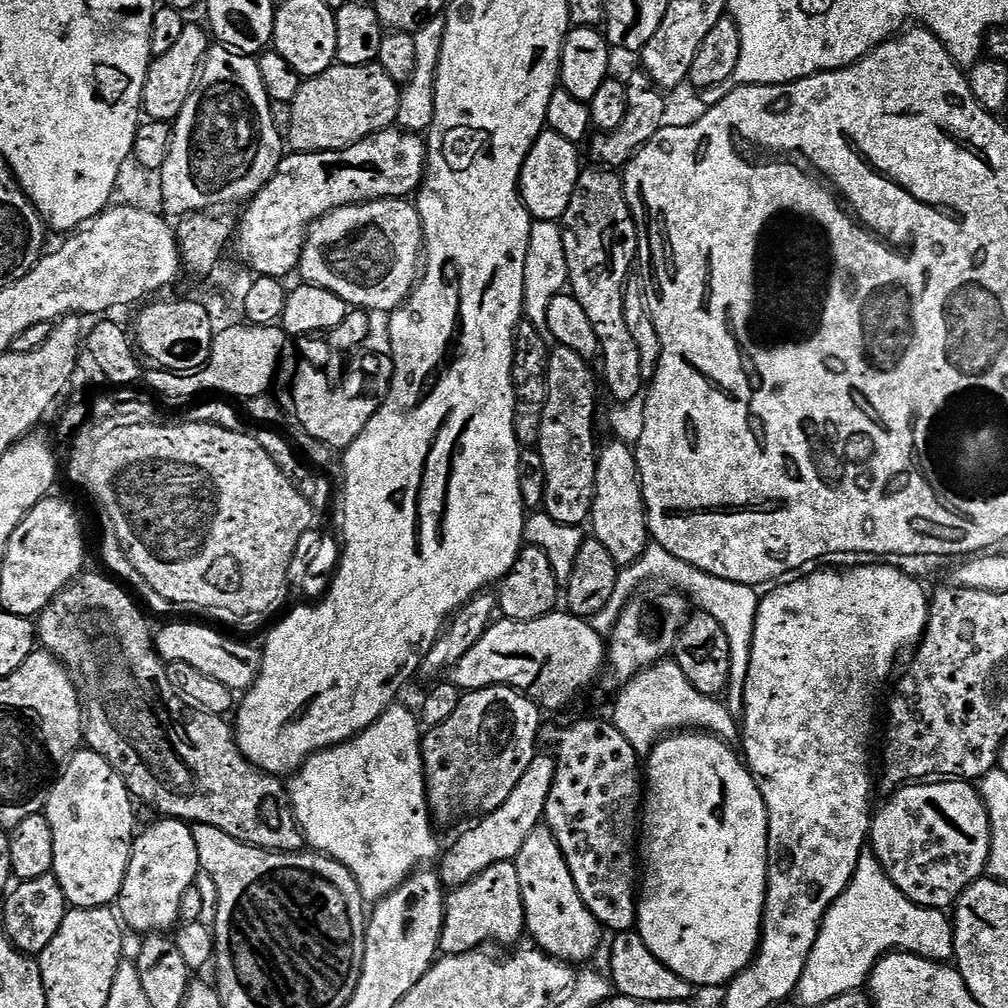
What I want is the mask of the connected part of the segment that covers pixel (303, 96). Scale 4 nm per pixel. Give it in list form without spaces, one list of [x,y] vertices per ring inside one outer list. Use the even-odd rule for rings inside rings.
[[[335,63],[317,76],[307,77],[301,83],[297,96],[291,106],[290,134],[286,144],[292,152],[337,152],[343,148],[362,142],[367,136],[383,132],[385,128],[396,124],[396,115],[400,105],[401,85],[394,83],[390,74],[382,70],[377,63],[366,66],[346,66]]]

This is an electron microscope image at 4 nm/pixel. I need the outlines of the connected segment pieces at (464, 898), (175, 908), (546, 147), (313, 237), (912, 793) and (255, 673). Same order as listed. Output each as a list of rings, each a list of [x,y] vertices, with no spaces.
[[[513,861],[498,862],[490,866],[482,874],[478,874],[461,888],[453,888],[447,893],[444,902],[444,925],[440,935],[440,952],[445,956],[457,956],[474,952],[485,947],[488,939],[497,940],[500,944],[512,946],[521,935],[525,935],[524,927],[524,903],[522,902],[522,886],[518,886],[518,870]]]
[[[160,818],[157,824],[141,831],[132,841],[132,857],[126,870],[126,878],[122,882],[122,890],[118,901],[118,915],[129,929],[139,934],[168,934],[181,923],[180,911],[182,898],[186,890],[195,885],[196,877],[200,875],[200,859],[198,846],[194,842],[192,824],[183,820]]]
[[[547,130],[540,133],[530,154],[526,154],[526,162],[520,171],[520,201],[532,215],[533,221],[563,221],[570,206],[570,198],[574,198],[574,190],[578,186],[578,178],[582,171],[580,151],[577,145],[566,142],[562,134],[554,134]]]
[[[411,199],[347,204],[309,228],[298,272],[307,283],[338,294],[353,309],[391,314],[416,287],[423,251],[424,227]]]
[[[936,778],[931,782],[913,782],[906,784],[902,788],[897,788],[891,793],[892,796],[884,805],[875,809],[872,817],[870,829],[870,851],[878,858],[878,862],[884,868],[885,874],[898,886],[906,898],[910,898],[916,904],[921,904],[923,908],[938,908],[948,910],[955,905],[956,899],[966,891],[975,880],[981,879],[985,875],[988,866],[988,855],[991,850],[991,824],[988,817],[988,809],[984,805],[983,798],[980,796],[980,789],[975,783],[955,778]]]
[[[168,624],[157,631],[154,636],[154,650],[161,660],[168,664],[186,662],[186,666],[194,666],[194,670],[202,670],[209,678],[222,682],[234,694],[243,694],[252,687],[260,677],[260,661],[262,652],[252,644],[243,644],[240,640],[231,640],[204,624]]]

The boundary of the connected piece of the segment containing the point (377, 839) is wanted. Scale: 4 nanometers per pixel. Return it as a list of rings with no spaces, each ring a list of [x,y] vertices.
[[[389,706],[365,732],[309,756],[291,773],[286,784],[296,821],[304,832],[307,847],[317,848],[330,859],[337,860],[356,879],[356,888],[360,891],[361,898],[369,902],[389,896],[423,865],[420,864],[423,860],[435,861],[442,852],[442,844],[440,848],[432,833],[434,820],[428,811],[422,725],[413,709],[411,712],[408,708],[396,707]]]

